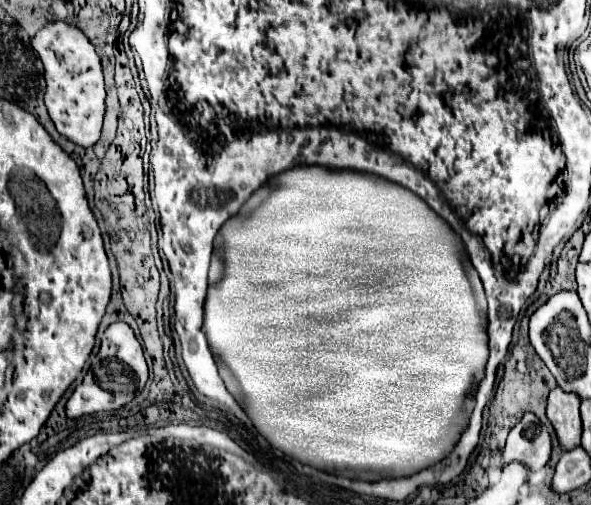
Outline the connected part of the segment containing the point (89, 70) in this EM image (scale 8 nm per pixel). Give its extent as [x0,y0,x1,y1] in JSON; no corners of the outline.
[32,22,104,146]

